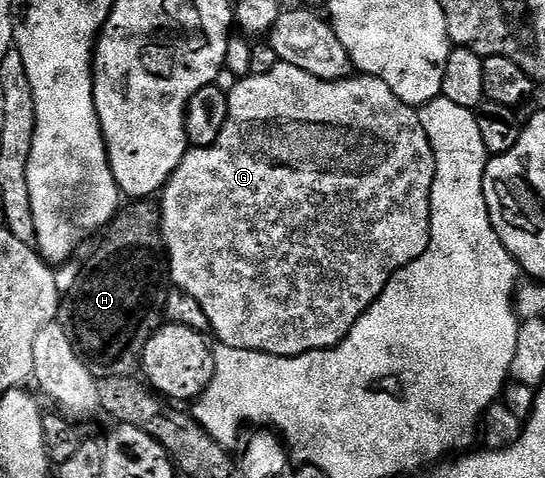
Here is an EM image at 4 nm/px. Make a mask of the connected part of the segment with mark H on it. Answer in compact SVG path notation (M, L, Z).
M136 199L131 203L125 204L117 212L116 216L112 218L112 224L108 226L103 237L104 242L93 251L92 258L88 261L88 266L85 264L81 268L79 277L71 282L69 289L72 290L69 293L67 291L66 296L61 300L58 321L68 332L68 337L72 340L72 346L75 347L76 354L83 359L84 364L96 374L97 378L130 377L141 368L146 343L150 343L152 336L160 330L161 325L165 324L166 321L164 312L166 311L166 299L170 288L170 270L168 268L168 248L164 246L164 232L160 226L159 204L153 203L148 199Z

